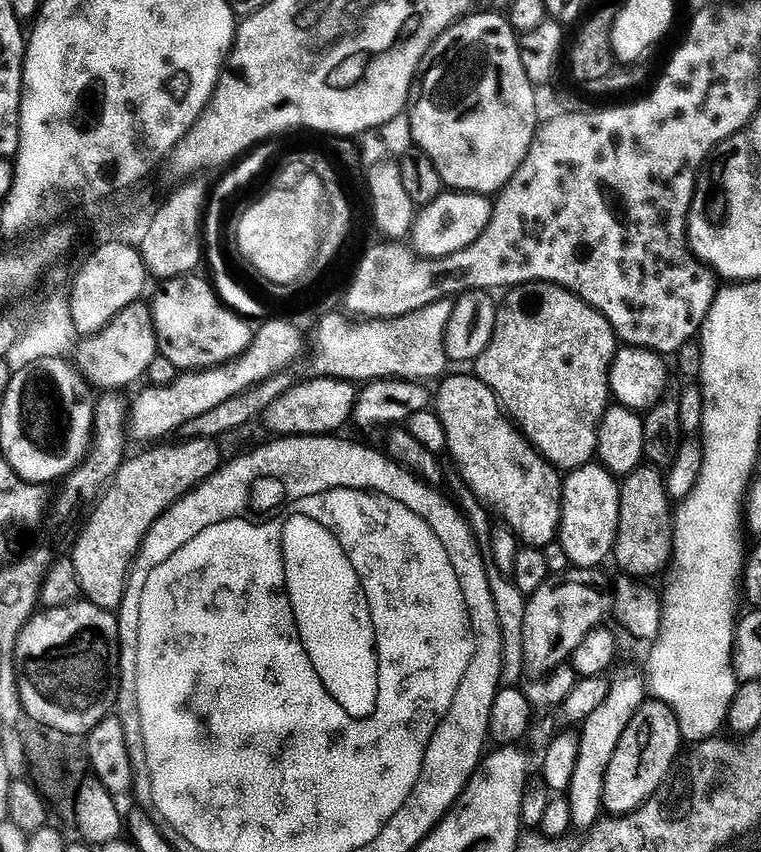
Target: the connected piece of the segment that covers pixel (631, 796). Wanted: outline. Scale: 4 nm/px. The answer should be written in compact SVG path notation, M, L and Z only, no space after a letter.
M649 699L636 711L630 726L626 726L618 742L618 750L614 750L614 758L610 758L604 779L603 811L608 814L631 814L641 808L667 781L681 755L680 746L679 722L672 709L658 699Z

